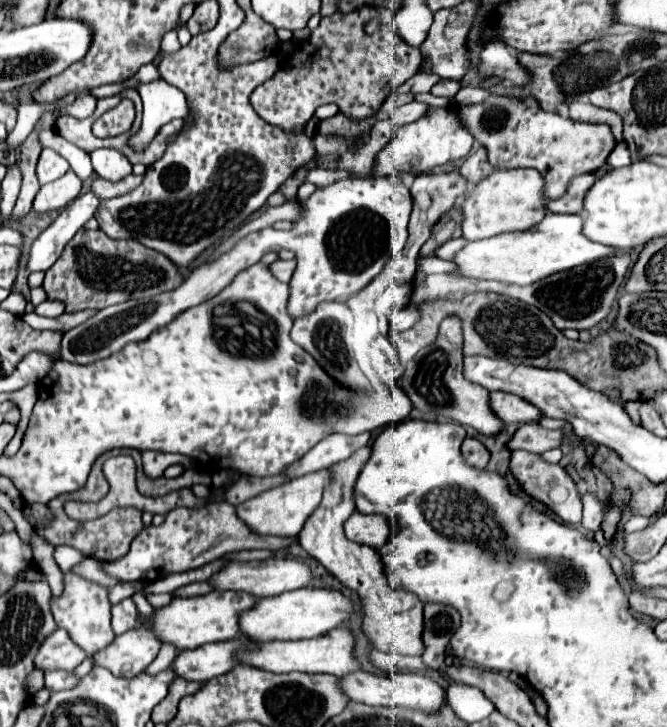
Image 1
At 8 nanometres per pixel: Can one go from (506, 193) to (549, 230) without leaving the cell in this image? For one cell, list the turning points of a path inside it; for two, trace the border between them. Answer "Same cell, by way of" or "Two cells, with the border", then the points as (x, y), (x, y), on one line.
Two cells, with the border (469, 241), (484, 240), (507, 232), (529, 230), (530, 227), (544, 221), (544, 217), (548, 213)

